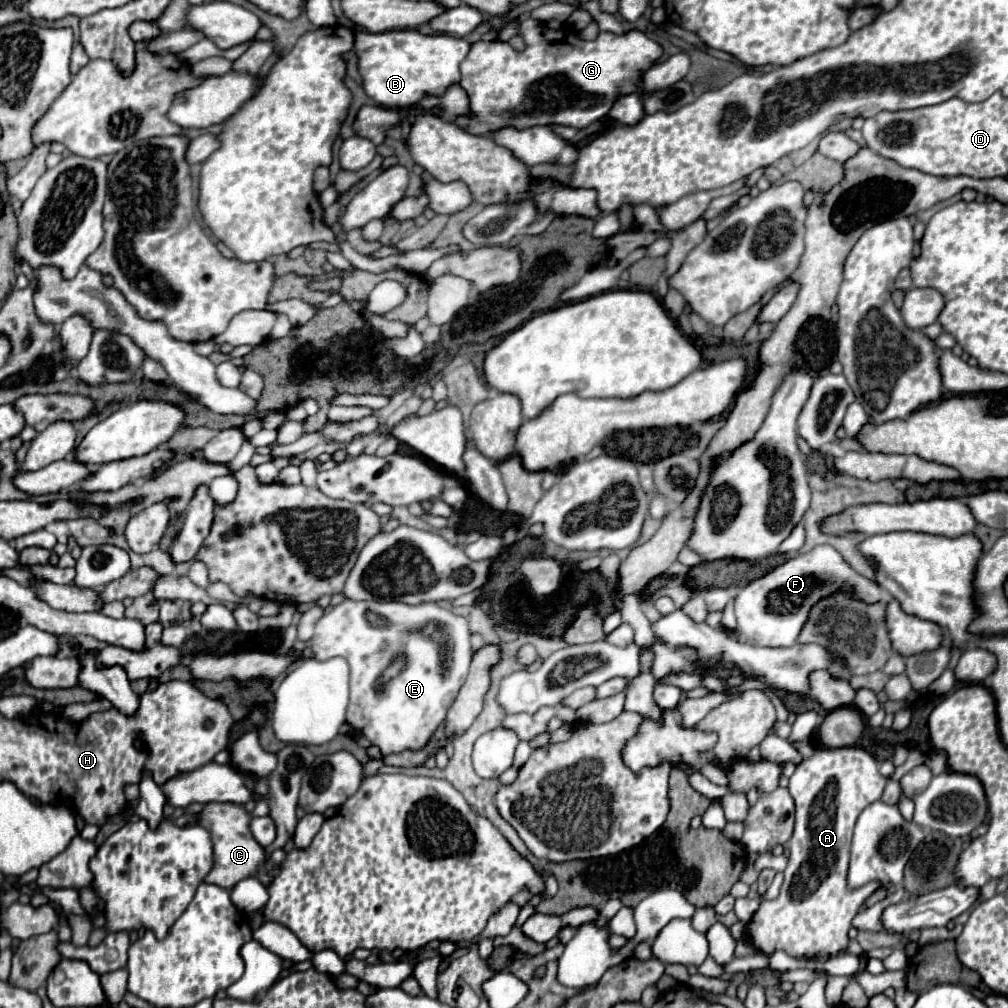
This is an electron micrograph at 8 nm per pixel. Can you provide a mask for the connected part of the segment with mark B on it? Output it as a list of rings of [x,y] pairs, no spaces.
[[[389,30],[381,34],[355,32],[353,50],[357,54],[359,74],[363,78],[365,92],[379,104],[387,108],[407,108],[423,100],[425,96],[441,96],[453,84],[459,84],[459,64],[469,52],[469,42],[449,34],[421,34],[417,30]]]

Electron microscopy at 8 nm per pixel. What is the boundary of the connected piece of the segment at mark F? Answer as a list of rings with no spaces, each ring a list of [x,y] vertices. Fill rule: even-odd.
[[[817,546],[809,554],[789,558],[785,564],[739,590],[735,600],[739,632],[747,642],[753,642],[755,646],[791,648],[803,622],[807,620],[811,606],[819,598],[831,596],[839,590],[851,590],[865,602],[877,602],[885,598],[885,590],[857,574],[847,562],[843,562],[839,552],[835,552],[831,546]]]

